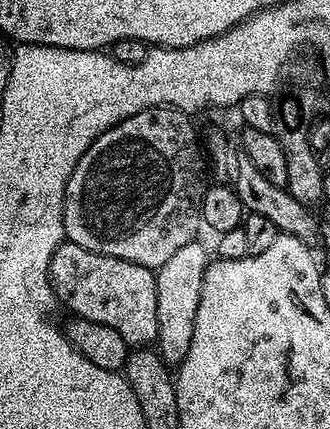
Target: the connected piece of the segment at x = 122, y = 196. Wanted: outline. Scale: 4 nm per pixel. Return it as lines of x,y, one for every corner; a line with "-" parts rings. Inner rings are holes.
153,106
150,110
139,112
130,118
124,118
119,124
105,130
83,152
83,156
75,164
71,176
65,185
65,236
68,241
82,246
84,250
90,250
96,254
115,256
119,260
127,260
131,264
145,266
148,270
156,271
158,266
167,264
172,254
179,252
183,244
194,241
198,237
197,229
202,229
201,201
207,189
205,172
207,176
207,158
203,153
202,139
197,139
197,130
188,113
183,110
174,110
172,106

